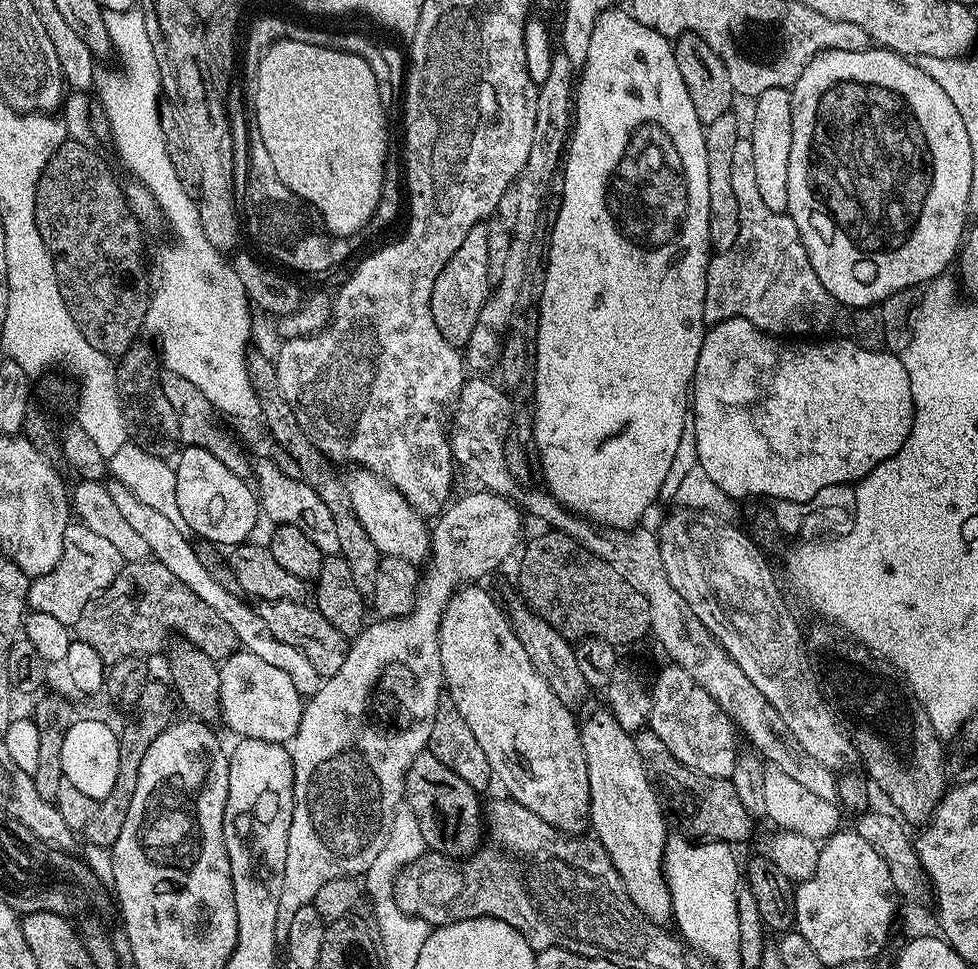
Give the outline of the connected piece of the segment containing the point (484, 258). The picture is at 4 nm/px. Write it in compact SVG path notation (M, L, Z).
M486 223L476 224L462 238L462 246L450 254L446 266L434 278L434 290L430 294L432 324L438 326L438 334L446 342L463 346L468 343L470 334L474 334L474 322L482 314L482 306L488 300L490 285L487 280L488 244L486 242Z

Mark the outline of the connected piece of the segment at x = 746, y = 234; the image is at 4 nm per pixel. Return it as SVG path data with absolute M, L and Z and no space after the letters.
M742 138L734 142L730 178L734 186L734 198L738 198L738 242L734 242L730 250L715 253L708 261L705 325L711 326L726 318L746 318L746 322L777 338L824 338L829 334L839 333L836 331L846 324L845 305L839 304L830 290L826 290L826 286L818 282L818 274L814 274L814 266L810 266L806 246L791 216L770 210L763 204L756 184L754 146L751 139Z

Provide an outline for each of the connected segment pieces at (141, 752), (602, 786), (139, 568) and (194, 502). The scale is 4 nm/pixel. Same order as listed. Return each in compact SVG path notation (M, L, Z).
M150 682L146 685L138 698L134 711L129 715L133 716L125 722L124 729L122 727L119 729L118 778L114 778L114 787L110 790L110 794L106 794L106 798L102 798L97 803L92 821L83 830L83 839L86 838L85 841L88 844L111 850L114 842L118 842L118 834L122 834L122 826L126 823L126 810L130 810L130 801L134 799L142 758L146 758L146 750L150 750L154 738L158 738L158 734L162 734L162 730L166 730L174 720L174 715L172 716L173 697L170 695L169 685L164 684Z
M600 706L597 712L589 714L585 720L579 721L580 741L582 750L586 754L586 774L590 778L590 828L595 839L599 840L610 862L614 862L614 870L624 880L626 890L638 906L638 910L646 918L650 918L656 924L667 925L672 920L672 899L668 884L664 880L664 851L668 845L670 829L664 821L666 809L660 803L660 798L652 787L646 770L642 770L642 758L638 758L638 750L633 733L622 730L609 712L607 707Z
M151 558L125 563L111 586L82 610L82 618L78 618L74 632L86 646L94 646L108 666L122 658L152 658L155 652L163 653L171 632L177 632L177 637L202 650L202 654L210 654L210 658L217 662L227 660L238 648L230 625L216 611L210 610L190 586L182 586L162 562Z
M191 446L185 447L175 457L174 467L178 510L182 510L184 528L193 537L219 546L243 544L251 537L248 535L255 530L256 519L261 519L262 509L257 493L244 476L234 474L234 470L226 470L210 450Z

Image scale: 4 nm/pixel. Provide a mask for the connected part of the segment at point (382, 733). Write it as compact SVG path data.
M475 490L469 496L464 496L461 500L453 499L451 503L445 507L444 511L439 513L435 517L434 523L431 525L430 531L432 534L432 550L430 553L430 559L427 561L426 567L428 569L423 569L422 575L419 577L417 586L416 586L416 596L415 600L412 603L412 609L407 612L405 616L399 616L397 620L382 620L377 619L376 624L369 623L365 627L364 631L360 633L359 636L355 637L348 645L348 651L344 653L344 661L342 662L341 668L338 670L338 674L327 677L321 683L320 689L316 691L313 696L307 697L306 703L304 704L304 713L300 719L300 725L296 731L296 737L290 742L290 751L292 753L292 765L294 766L294 780L292 782L292 817L290 818L290 834L286 838L286 866L284 867L283 874L280 875L280 891L276 893L276 901L278 902L278 922L276 923L276 934L277 937L284 937L285 934L290 930L290 922L294 918L294 914L298 910L302 910L302 906L306 906L312 902L312 899L318 894L318 890L322 890L322 886L326 886L326 882L330 882L334 878L342 878L343 876L355 877L357 874L363 874L367 872L370 862L374 862L374 858L378 858L378 853L382 850L382 846L386 843L386 834L390 834L390 822L394 822L394 814L396 813L397 808L400 807L402 801L404 800L404 776L410 768L410 762L414 762L414 758L420 752L425 751L428 746L428 739L430 738L430 726L434 726L434 710L438 710L438 698L442 695L442 689L444 688L444 675L442 674L442 662L440 661L440 651L438 650L438 634L440 633L440 622L442 620L442 614L450 598L456 592L457 587L463 585L465 582L480 582L484 575L487 572L492 572L512 551L515 553L517 551L518 545L521 543L520 540L520 516L522 517L522 512L519 507L509 497L500 496L496 492L489 492L487 490Z

